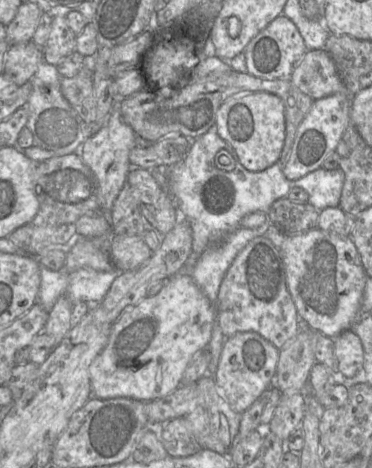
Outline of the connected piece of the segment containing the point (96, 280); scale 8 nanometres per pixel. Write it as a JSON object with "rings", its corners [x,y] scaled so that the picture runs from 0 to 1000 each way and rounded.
{"rings":[[[110,568],[110,605],[99,645],[126,665],[140,660],[164,632],[183,635],[196,650],[226,643],[247,654],[282,635],[320,585],[323,579],[315,575],[277,581],[242,571],[220,571],[183,583],[172,573],[142,579]]]}

